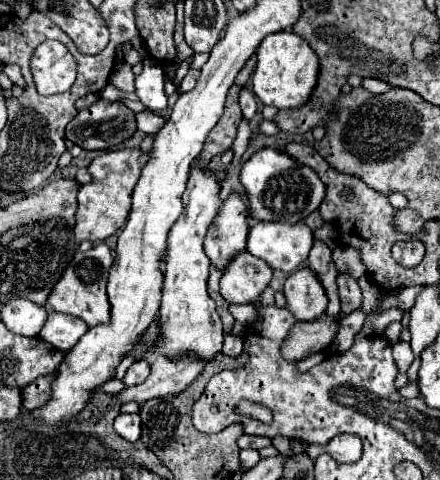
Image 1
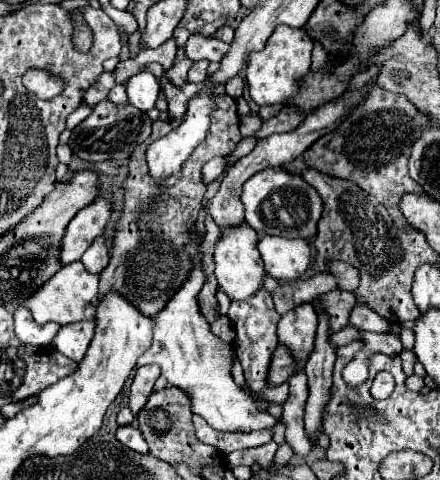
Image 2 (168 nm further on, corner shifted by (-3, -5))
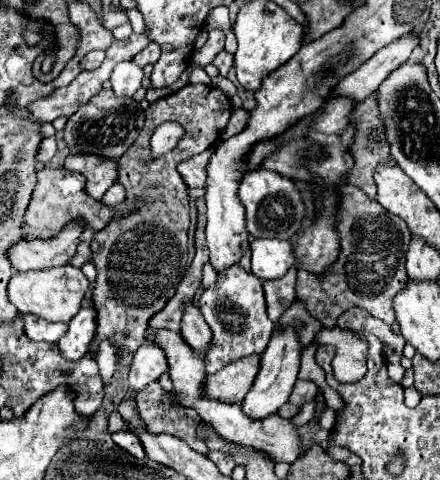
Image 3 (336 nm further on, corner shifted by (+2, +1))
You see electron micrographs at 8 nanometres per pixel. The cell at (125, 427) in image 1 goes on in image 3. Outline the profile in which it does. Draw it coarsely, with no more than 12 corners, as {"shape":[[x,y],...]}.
{"shape":[[118,431],[112,441],[136,459],[144,459],[140,439],[128,431]]}

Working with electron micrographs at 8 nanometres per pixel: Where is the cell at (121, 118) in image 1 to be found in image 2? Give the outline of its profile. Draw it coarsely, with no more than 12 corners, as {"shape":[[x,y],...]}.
{"shape":[[97,103],[69,139],[89,163],[125,159],[151,135],[133,105]]}

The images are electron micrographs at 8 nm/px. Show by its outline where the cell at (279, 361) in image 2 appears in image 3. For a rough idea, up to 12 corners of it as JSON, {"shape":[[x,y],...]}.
{"shape":[[260,357],[228,363],[206,375],[204,397],[240,403]]}

